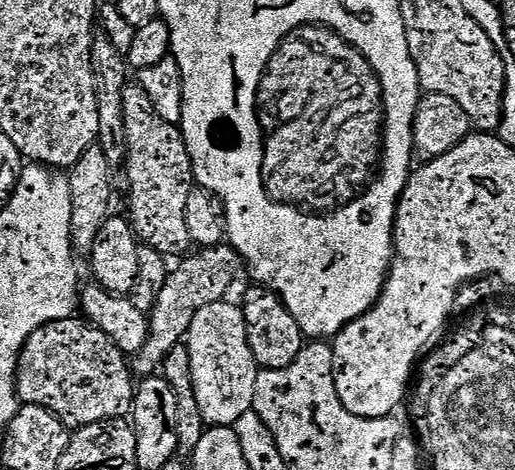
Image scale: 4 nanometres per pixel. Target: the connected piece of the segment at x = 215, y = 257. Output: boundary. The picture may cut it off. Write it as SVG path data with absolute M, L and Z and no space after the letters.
M229 245L213 247L211 251L199 250L194 254L186 257L191 259L183 258L181 260L183 263L171 270L168 285L164 285L164 293L160 293L156 309L148 316L150 320L148 345L144 345L144 349L132 363L132 370L139 380L145 381L159 374L162 362L168 357L168 353L172 353L172 349L187 342L192 321L196 321L196 317L204 313L204 309L212 309L212 305L227 302L231 298L230 290L238 283L238 274L241 271L243 274L243 261Z

